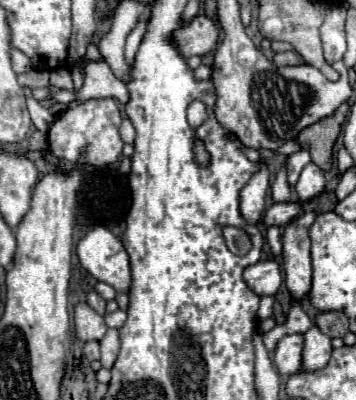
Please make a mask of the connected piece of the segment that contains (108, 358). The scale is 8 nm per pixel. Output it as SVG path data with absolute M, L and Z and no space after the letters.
M108 329L104 339L100 341L100 349L102 349L102 367L110 369L118 357L118 351L120 351L120 339L118 339L118 329Z

